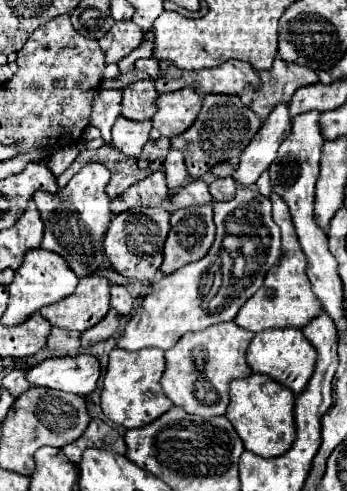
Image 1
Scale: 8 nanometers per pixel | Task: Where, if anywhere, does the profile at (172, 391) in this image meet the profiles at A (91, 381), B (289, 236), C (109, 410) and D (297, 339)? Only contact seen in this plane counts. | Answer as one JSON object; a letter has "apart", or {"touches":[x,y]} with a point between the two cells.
{"A":"apart","B":{"touches":[243,327]},"C":{"touches":[160,381]},"D":{"touches":[246,354]}}

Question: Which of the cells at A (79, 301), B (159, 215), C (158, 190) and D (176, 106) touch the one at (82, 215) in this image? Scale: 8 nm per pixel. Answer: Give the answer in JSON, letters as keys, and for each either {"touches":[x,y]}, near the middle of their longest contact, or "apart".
{"A":{"touches":[87,275]},"B":{"touches":[103,237]},"C":{"touches":[109,207]},"D":"apart"}

